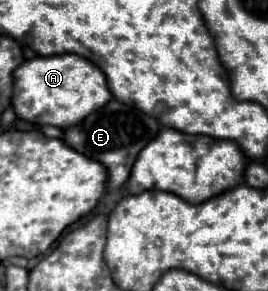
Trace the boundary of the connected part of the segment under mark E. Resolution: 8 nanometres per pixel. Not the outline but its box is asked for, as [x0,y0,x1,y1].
[63,100,163,190]

